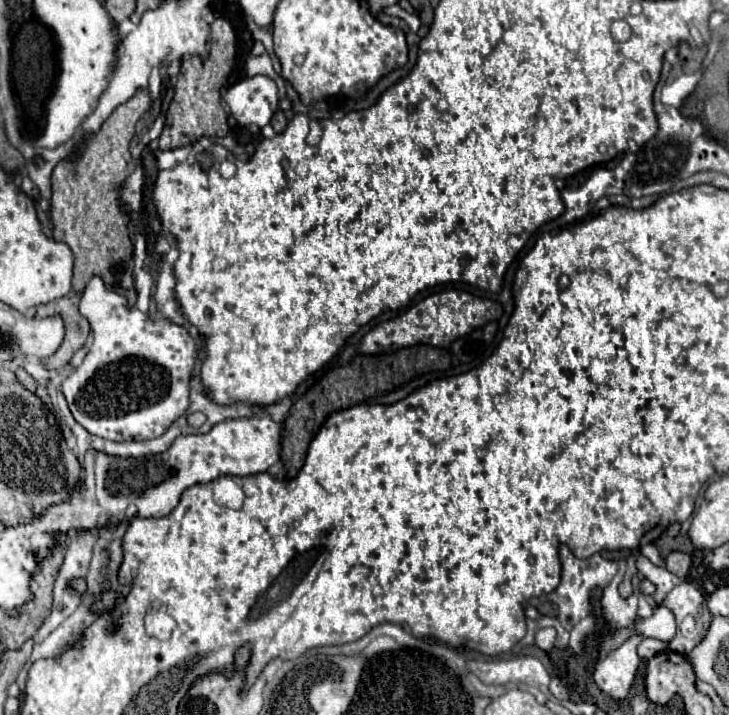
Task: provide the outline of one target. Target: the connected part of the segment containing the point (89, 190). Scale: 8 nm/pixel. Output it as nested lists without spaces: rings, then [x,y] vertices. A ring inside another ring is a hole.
[[[140,89],[132,99],[118,105],[114,113],[104,121],[100,131],[92,135],[82,151],[82,157],[72,163],[58,163],[52,173],[52,201],[50,201],[50,221],[52,221],[52,237],[56,241],[66,243],[74,253],[74,279],[72,291],[46,305],[36,307],[38,317],[60,315],[66,325],[66,337],[58,351],[46,359],[46,369],[60,369],[70,363],[72,353],[78,351],[90,331],[88,321],[78,315],[80,297],[88,285],[88,281],[98,275],[106,283],[116,285],[116,291],[128,299],[128,305],[136,305],[136,291],[132,281],[132,241],[128,235],[128,217],[120,209],[116,187],[130,175],[134,169],[134,161],[130,157],[130,141],[134,137],[134,127],[142,113],[150,107],[150,97],[144,89]]]

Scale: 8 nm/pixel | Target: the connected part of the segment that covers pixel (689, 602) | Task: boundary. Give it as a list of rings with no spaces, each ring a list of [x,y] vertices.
[[[682,581],[662,603],[672,609],[678,625],[676,637],[668,643],[668,647],[680,655],[688,655],[704,639],[712,621],[706,597],[694,585]]]

